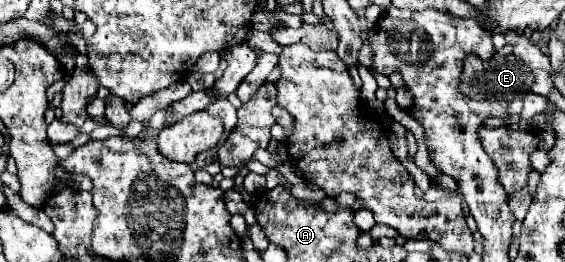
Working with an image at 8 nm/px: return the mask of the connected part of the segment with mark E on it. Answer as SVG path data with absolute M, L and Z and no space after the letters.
M505 45L501 51L495 53L495 59L483 63L481 59L475 59L475 55L467 57L465 69L463 69L463 81L461 81L461 91L475 97L475 99L521 99L529 87L533 85L533 75L531 69L519 61L513 55L513 47Z

